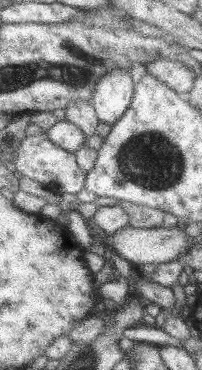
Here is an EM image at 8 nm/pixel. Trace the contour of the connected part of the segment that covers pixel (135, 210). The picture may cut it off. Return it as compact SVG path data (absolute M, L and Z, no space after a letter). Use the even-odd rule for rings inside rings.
M122 201L123 207L131 215L131 227L137 228L177 228L181 218L161 209L151 208L131 201Z

